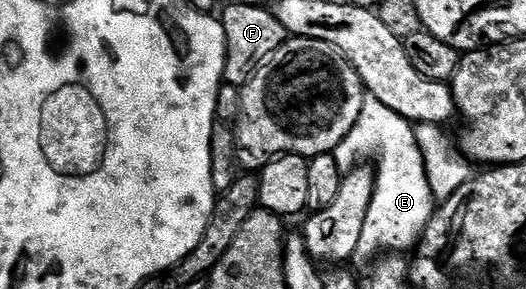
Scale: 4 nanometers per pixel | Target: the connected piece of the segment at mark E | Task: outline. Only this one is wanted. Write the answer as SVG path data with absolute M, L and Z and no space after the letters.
M366 94L360 119L333 154L339 171L344 175L358 166L357 155L369 153L377 153L379 157L375 175L377 185L362 234L359 235L359 246L353 260L355 265L363 265L369 260L372 262L379 255L376 253L381 251L395 253L414 248L437 210L412 122L379 103L379 99Z

